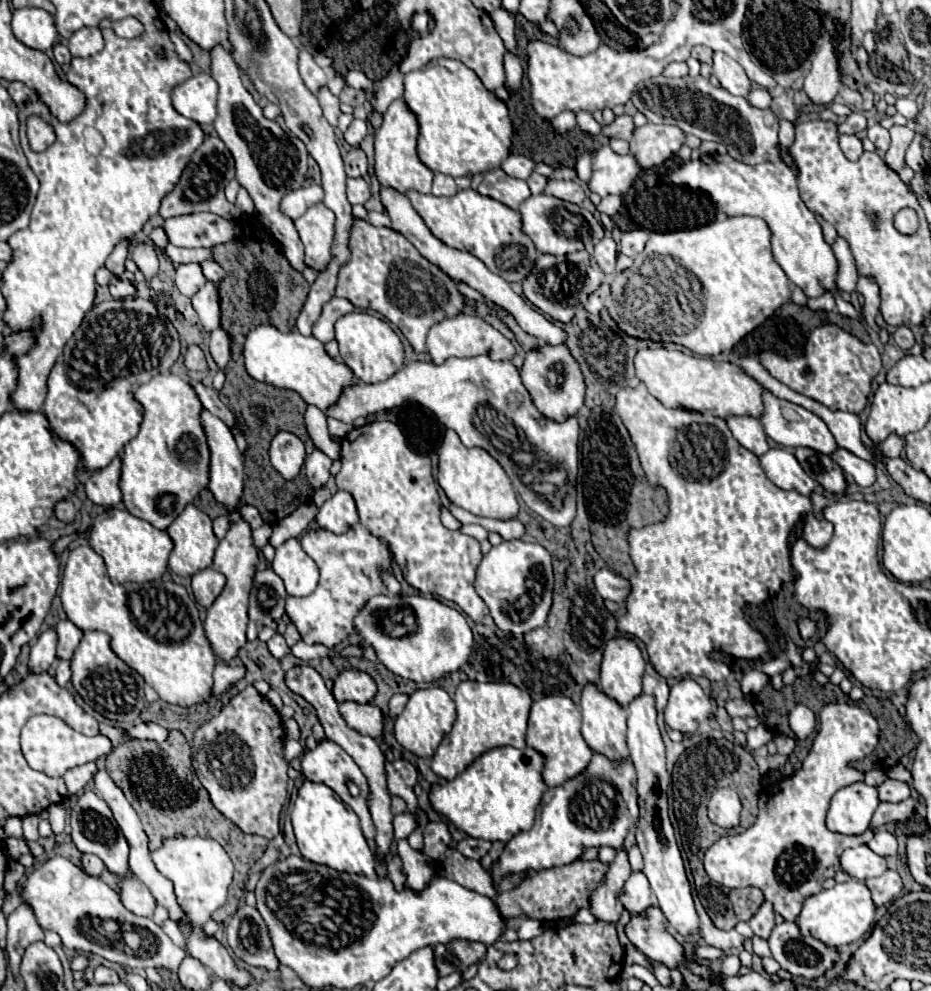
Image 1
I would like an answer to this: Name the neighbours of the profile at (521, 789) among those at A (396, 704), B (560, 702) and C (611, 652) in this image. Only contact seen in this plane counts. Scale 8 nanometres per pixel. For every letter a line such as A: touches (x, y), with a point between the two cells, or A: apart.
A: apart
B: touches (544, 763)
C: apart

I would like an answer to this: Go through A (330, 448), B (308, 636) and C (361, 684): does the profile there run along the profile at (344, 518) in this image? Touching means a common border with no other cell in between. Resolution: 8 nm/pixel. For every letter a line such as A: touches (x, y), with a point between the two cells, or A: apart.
A: apart
B: touches (338, 533)
C: apart

